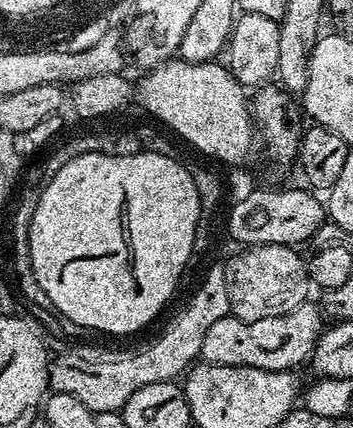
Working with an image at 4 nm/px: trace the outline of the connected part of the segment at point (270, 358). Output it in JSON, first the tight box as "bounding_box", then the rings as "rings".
{"bounding_box":[201,301,324,371],"rings":[[[313,301],[296,305],[296,309],[280,317],[264,317],[264,321],[240,321],[232,314],[225,315],[204,336],[201,362],[229,367],[255,367],[265,371],[298,369],[305,359],[307,362],[314,354],[314,347],[324,330],[322,319],[324,312]]]}

